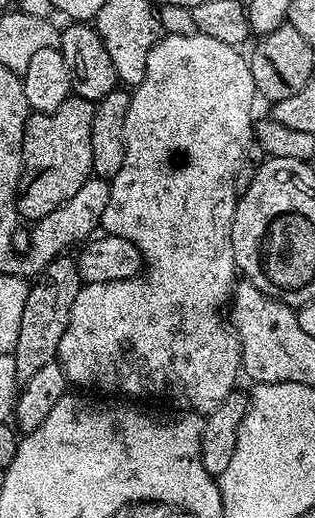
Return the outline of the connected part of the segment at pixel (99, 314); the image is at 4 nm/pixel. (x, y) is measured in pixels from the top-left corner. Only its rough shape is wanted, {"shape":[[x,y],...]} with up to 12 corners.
{"shape":[[159,36],[101,228],[137,277],[83,284],[82,391],[235,392],[235,46]]}

